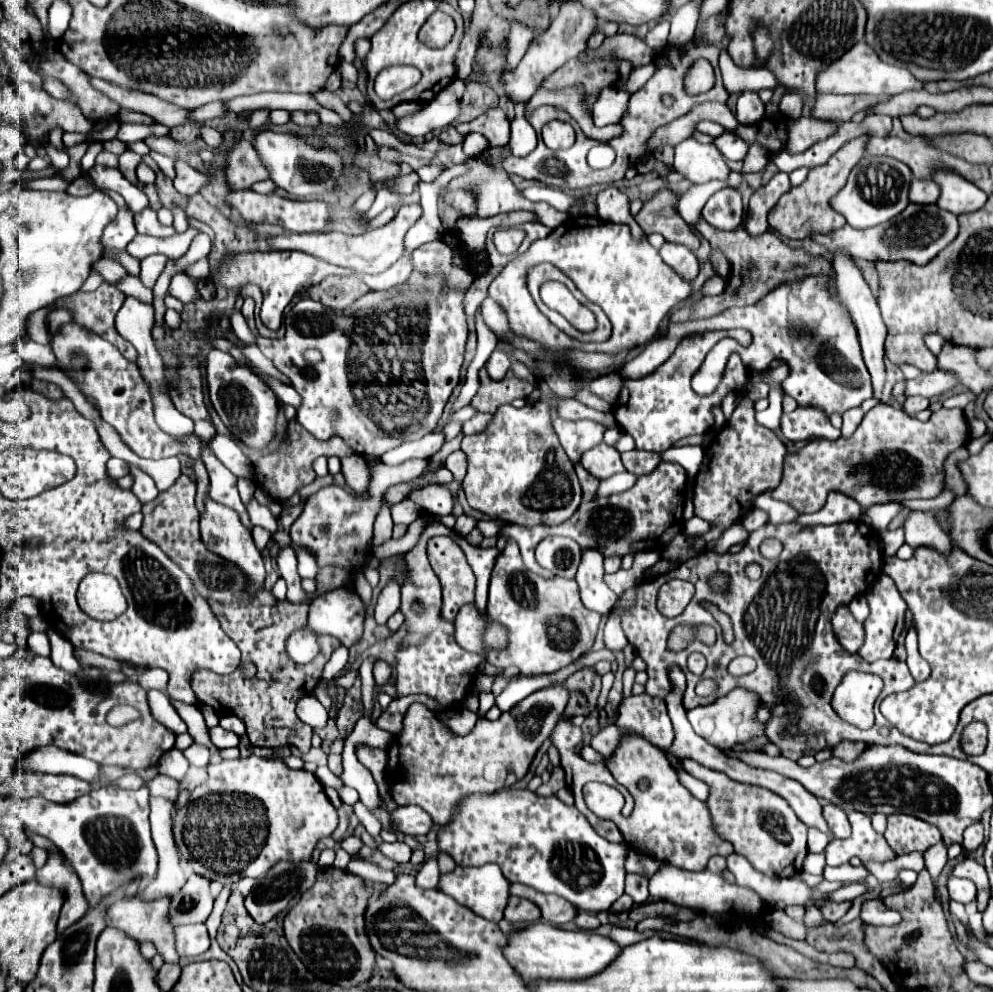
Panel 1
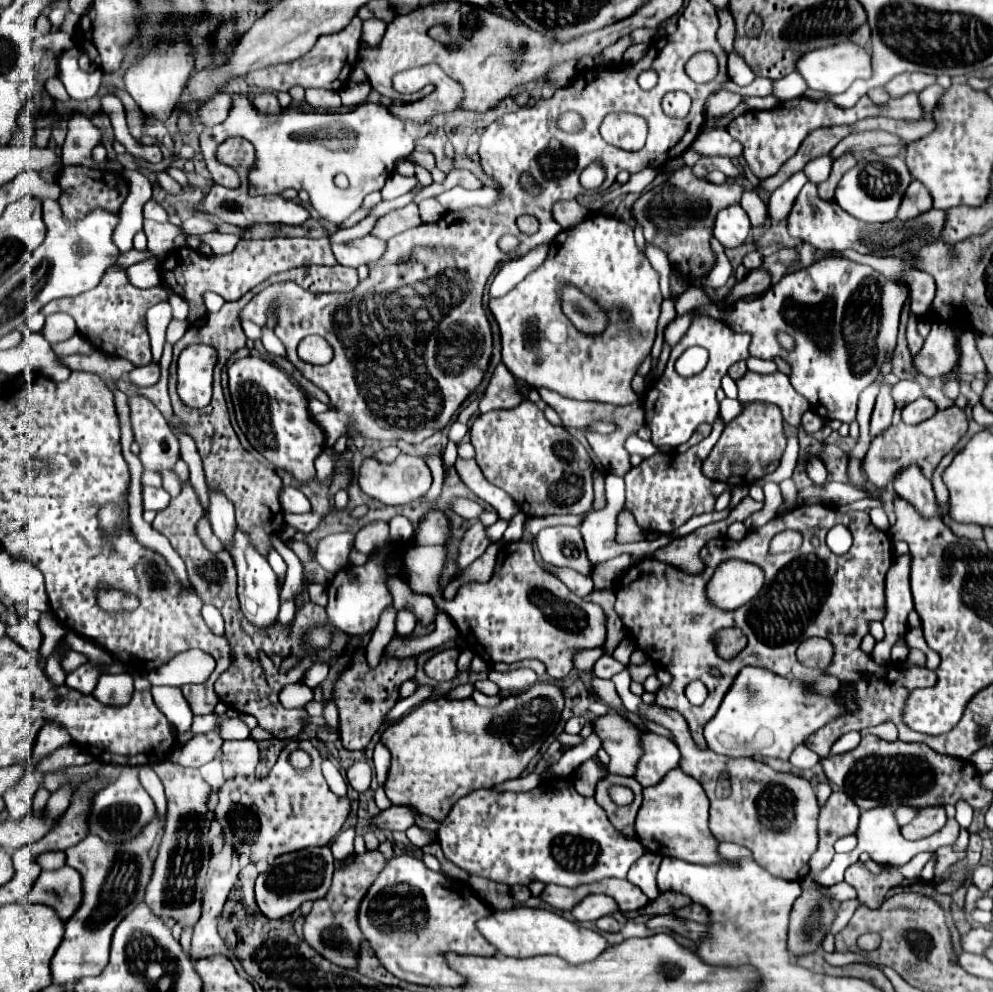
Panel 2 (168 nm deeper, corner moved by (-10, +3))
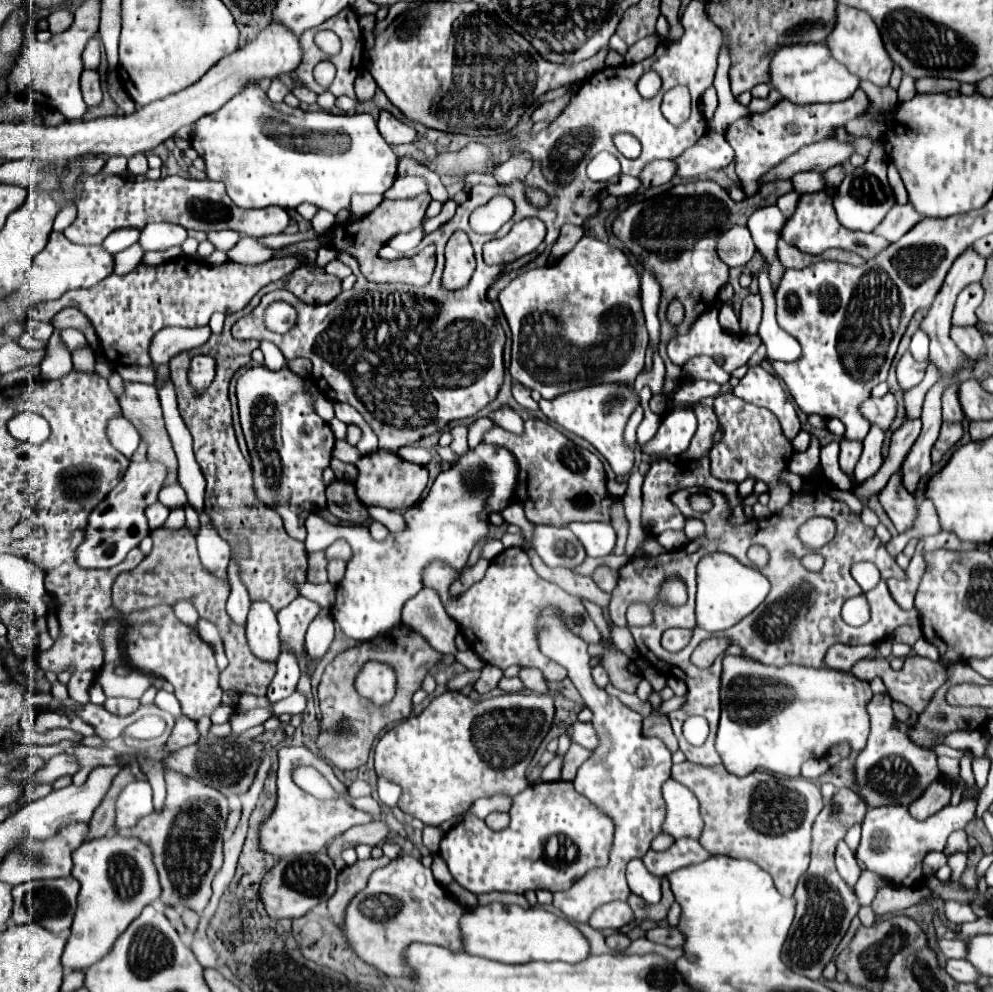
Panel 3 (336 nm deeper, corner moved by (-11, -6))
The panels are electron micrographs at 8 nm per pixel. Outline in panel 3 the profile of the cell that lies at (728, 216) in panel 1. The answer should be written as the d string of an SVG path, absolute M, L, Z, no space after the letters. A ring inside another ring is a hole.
M747 226L729 228L717 242L719 258L729 266L745 266L755 256L755 244Z

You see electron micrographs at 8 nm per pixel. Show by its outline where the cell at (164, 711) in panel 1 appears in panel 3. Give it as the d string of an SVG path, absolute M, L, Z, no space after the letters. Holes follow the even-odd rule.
M159 690L159 692L157 692L157 706L159 706L161 710L167 710L169 714L173 714L175 718L179 718L179 716L183 714L177 698L175 698L173 694L165 692L165 690Z

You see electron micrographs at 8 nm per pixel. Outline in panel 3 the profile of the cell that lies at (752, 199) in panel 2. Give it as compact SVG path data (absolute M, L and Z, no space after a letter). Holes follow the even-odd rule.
M777 206L759 208L747 224L759 256L769 266L769 280L775 286L781 282L783 272L785 272L783 264L777 258L777 250L775 250L775 244L779 240L779 232L781 232L783 224L785 224L785 216L781 214L781 210Z

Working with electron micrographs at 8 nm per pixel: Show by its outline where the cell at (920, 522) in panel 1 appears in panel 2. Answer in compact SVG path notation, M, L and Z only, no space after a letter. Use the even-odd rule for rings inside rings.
M908 467L894 479L894 491L898 497L908 501L924 519L940 517L940 505L936 501L932 483L924 479L924 475L918 471L918 467Z

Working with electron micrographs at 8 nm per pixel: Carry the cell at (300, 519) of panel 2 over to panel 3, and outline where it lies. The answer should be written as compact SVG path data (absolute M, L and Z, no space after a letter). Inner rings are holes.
M265 366L249 368L237 380L237 400L253 466L255 496L269 506L275 500L273 508L283 518L287 534L303 542L305 518L315 508L315 500L319 500L319 488L315 488L313 480L323 480L335 436L329 424L315 412L313 394L305 388L305 380L289 368L279 372L271 372Z

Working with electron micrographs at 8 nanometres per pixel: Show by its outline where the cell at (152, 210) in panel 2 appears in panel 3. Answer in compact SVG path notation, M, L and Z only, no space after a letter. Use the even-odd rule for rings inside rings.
M147 224L141 230L139 244L143 252L149 250L167 250L171 246L181 246L187 238L187 230L179 224Z

